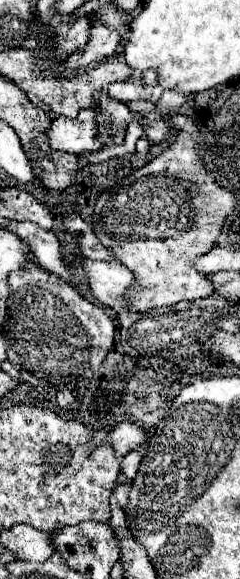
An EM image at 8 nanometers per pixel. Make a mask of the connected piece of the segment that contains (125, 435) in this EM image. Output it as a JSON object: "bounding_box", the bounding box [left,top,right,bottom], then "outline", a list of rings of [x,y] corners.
{"bounding_box":[93,421,147,457],"outline":[[[121,421],[111,433],[105,433],[105,431],[97,433],[93,439],[93,445],[101,445],[105,441],[107,443],[111,441],[117,457],[123,457],[147,441],[147,431],[145,427],[133,421]]]}

